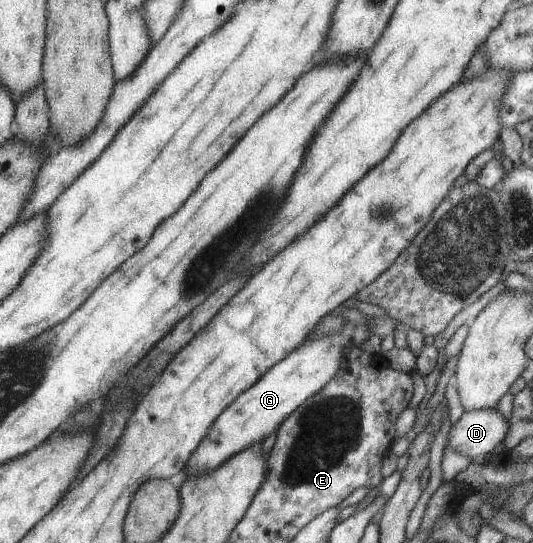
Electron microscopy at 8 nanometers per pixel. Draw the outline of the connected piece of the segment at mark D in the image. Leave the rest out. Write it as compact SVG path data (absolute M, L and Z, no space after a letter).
M471 409L463 412L450 427L446 446L471 460L480 459L503 442L510 422L495 409Z

